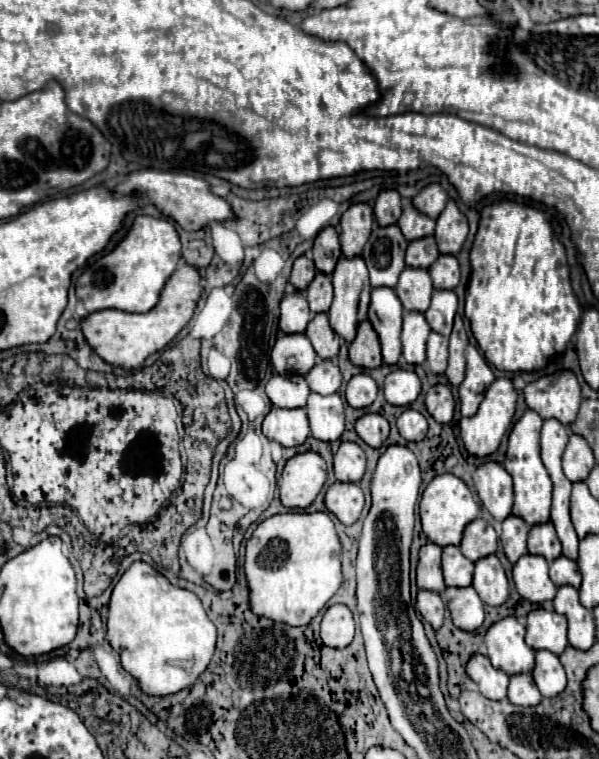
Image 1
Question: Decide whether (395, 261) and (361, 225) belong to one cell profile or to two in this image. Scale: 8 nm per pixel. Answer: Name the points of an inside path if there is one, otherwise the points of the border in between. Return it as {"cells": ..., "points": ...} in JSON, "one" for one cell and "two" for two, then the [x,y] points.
{"cells":"two","points":[[361,255],[363,249],[365,248],[365,245],[367,244],[367,241],[369,240],[372,231],[372,226],[374,226],[375,221]]}

